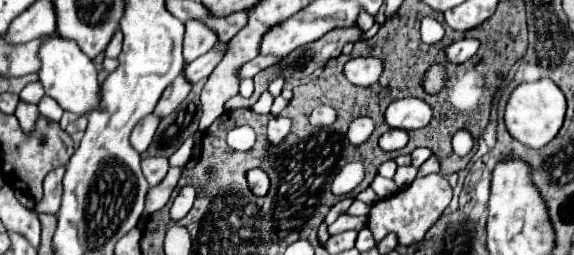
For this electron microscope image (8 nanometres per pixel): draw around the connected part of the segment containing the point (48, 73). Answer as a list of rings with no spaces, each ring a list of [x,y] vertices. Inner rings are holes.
[[[50,33],[50,35],[42,37],[38,57],[40,57],[40,69],[38,69],[40,83],[46,91],[46,95],[56,99],[62,109],[72,111],[76,115],[86,115],[88,111],[98,107],[100,83],[96,79],[96,67],[94,67],[92,59],[86,57],[72,39],[66,39],[58,33]]]

